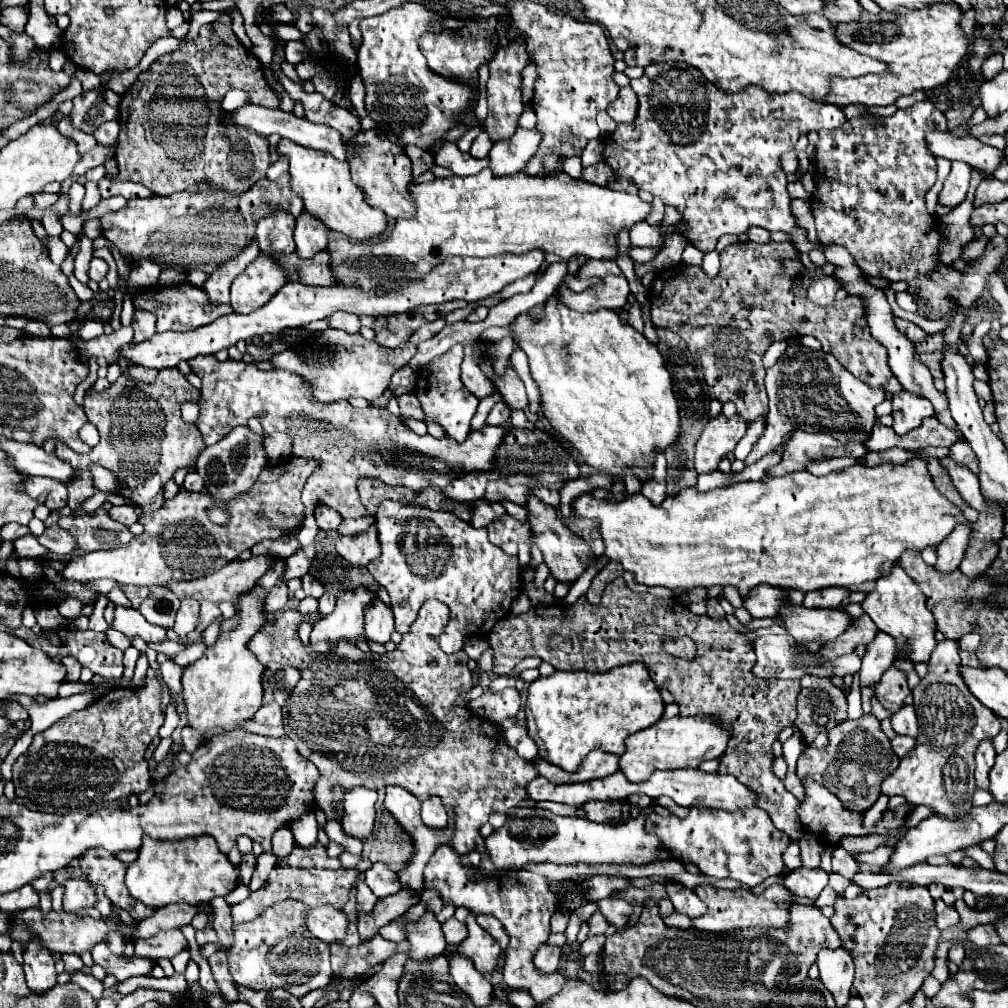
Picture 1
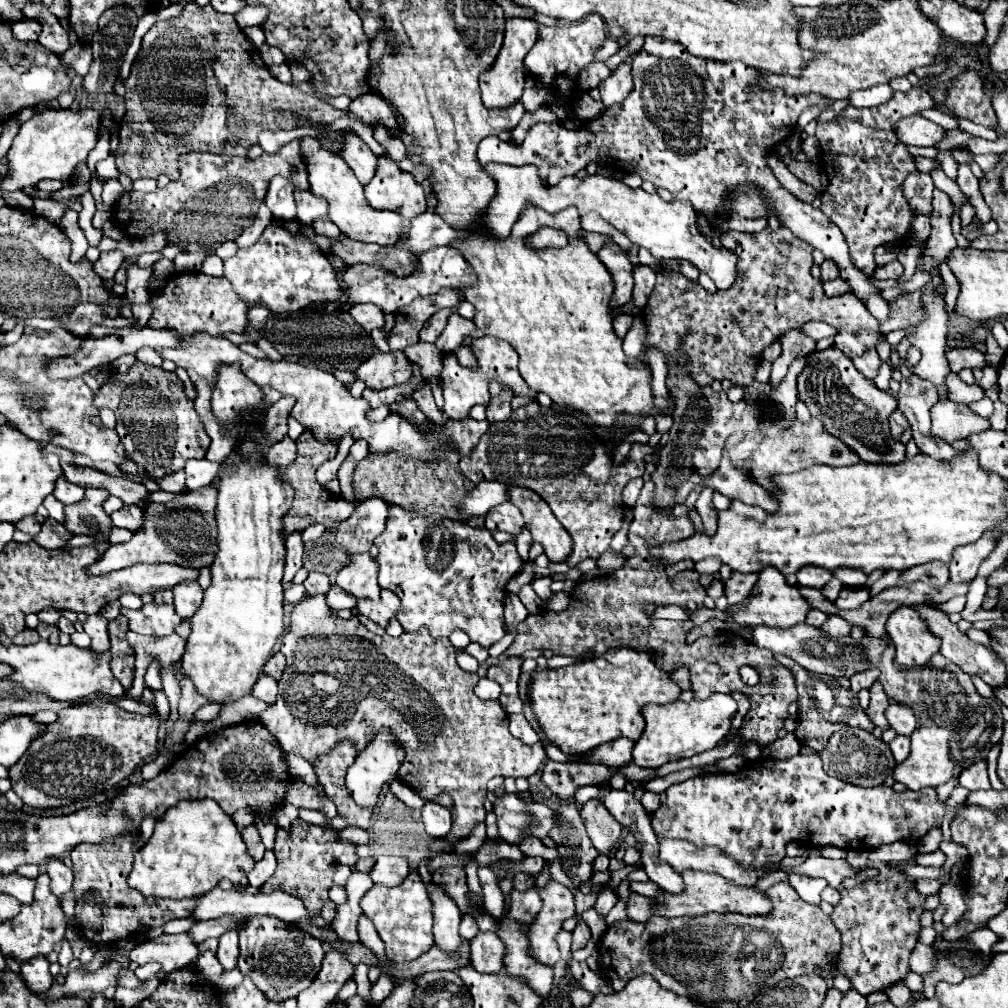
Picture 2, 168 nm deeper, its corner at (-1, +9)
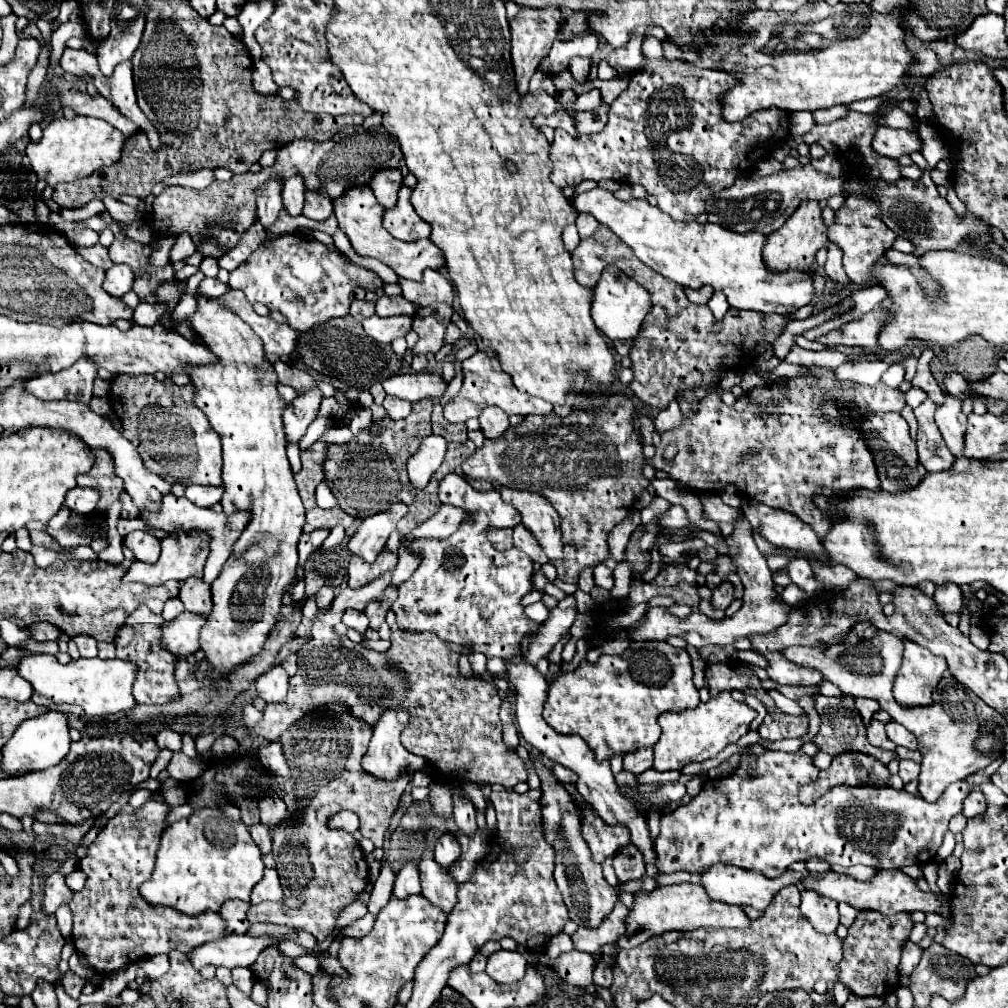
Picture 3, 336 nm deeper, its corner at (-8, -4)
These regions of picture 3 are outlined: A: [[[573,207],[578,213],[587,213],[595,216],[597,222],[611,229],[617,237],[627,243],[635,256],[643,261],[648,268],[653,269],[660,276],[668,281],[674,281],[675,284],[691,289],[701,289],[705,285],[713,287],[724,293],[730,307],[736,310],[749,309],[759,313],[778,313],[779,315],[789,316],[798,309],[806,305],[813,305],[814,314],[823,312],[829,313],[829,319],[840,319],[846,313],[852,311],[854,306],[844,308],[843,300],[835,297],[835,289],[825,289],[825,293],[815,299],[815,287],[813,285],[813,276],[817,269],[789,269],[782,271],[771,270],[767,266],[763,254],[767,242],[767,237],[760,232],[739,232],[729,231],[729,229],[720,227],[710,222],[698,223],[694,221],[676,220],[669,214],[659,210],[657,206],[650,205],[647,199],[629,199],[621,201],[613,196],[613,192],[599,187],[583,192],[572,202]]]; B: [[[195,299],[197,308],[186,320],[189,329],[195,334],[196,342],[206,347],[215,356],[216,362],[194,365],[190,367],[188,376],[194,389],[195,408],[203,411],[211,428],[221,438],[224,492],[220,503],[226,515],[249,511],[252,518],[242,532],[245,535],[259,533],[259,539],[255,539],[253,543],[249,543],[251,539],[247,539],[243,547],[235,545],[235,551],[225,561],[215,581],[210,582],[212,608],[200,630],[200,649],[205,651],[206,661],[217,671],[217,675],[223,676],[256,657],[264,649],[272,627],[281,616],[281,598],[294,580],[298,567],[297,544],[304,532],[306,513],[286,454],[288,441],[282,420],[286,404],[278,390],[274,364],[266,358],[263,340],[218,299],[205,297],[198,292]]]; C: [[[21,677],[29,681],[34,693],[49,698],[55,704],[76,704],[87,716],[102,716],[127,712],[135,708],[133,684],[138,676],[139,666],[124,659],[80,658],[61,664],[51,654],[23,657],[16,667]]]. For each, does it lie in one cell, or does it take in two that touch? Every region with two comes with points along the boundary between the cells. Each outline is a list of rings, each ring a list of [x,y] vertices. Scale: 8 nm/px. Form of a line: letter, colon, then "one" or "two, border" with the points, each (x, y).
A: one
B: one
C: one

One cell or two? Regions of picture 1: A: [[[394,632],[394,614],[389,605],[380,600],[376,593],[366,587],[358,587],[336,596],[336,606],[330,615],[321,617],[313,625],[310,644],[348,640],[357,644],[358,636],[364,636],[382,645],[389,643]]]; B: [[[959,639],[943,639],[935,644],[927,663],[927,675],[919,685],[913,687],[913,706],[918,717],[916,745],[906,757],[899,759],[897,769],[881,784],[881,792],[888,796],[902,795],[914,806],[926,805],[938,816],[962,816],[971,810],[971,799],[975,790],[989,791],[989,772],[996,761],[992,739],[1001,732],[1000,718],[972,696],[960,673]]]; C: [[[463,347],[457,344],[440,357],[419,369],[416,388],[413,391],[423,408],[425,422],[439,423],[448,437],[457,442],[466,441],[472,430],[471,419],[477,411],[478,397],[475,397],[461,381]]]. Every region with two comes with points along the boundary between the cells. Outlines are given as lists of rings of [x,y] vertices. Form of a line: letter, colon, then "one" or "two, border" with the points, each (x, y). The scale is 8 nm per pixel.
A: two, border (377, 597), (363, 612), (363, 633)
B: two, border (991, 740), (983, 740), (974, 752), (975, 768), (973, 778), (976, 789)
C: one

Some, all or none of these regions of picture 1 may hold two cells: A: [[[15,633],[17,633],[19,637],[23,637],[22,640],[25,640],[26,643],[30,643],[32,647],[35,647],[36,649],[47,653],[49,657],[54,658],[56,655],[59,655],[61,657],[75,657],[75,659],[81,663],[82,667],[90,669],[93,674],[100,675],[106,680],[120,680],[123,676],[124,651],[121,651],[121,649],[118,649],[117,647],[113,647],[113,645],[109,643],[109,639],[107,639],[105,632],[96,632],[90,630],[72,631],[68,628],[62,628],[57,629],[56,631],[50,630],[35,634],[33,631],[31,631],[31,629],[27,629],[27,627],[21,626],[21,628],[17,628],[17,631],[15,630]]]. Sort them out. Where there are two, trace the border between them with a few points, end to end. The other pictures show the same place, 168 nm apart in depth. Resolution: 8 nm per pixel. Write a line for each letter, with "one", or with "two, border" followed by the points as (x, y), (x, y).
A: one

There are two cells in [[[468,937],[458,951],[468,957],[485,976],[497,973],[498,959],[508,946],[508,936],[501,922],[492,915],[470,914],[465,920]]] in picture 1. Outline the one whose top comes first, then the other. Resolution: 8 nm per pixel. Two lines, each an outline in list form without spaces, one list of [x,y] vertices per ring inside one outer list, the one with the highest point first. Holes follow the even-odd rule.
[[[470,914],[465,920],[468,937],[458,945],[458,951],[468,957],[485,976],[497,973],[498,959],[503,953],[499,943],[477,924],[476,914]]]
[[[486,914],[476,915],[476,920],[477,924],[499,943],[501,949],[503,951],[506,950],[506,946],[508,946],[508,936],[505,929],[503,929],[502,923],[494,916]]]

